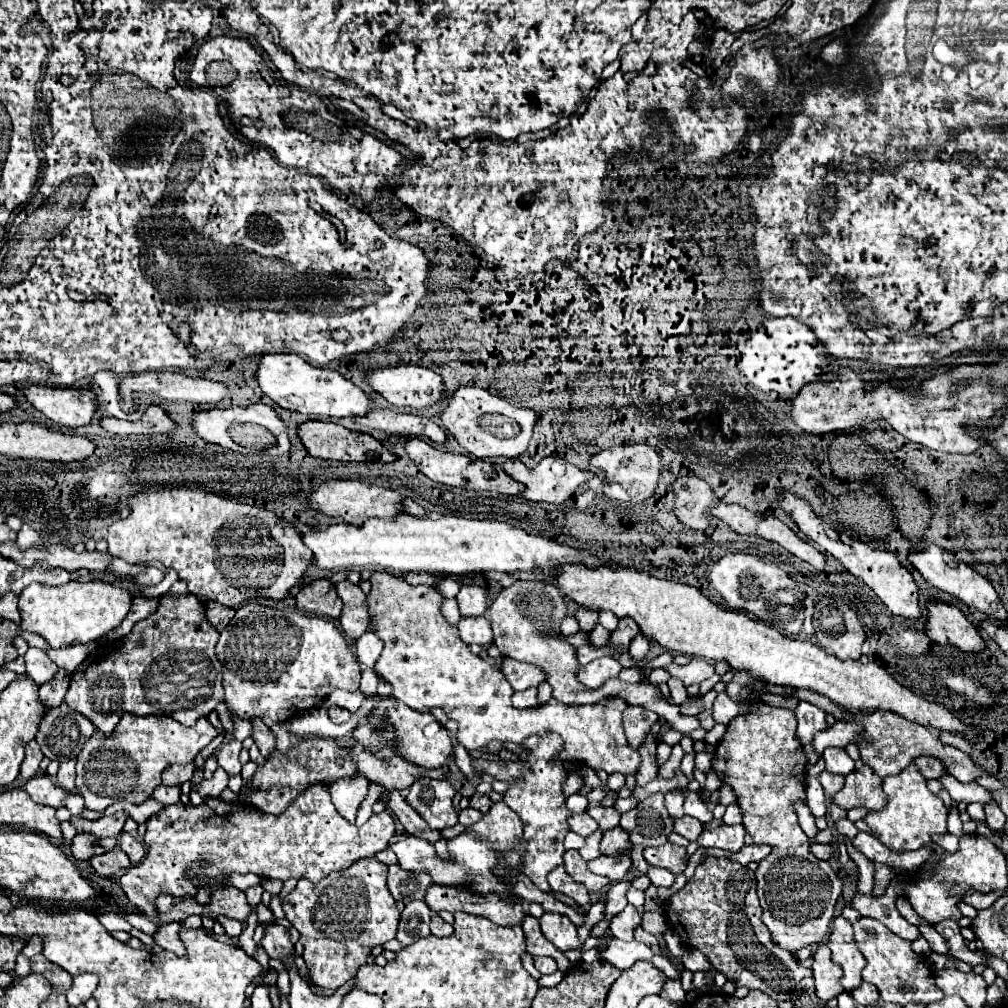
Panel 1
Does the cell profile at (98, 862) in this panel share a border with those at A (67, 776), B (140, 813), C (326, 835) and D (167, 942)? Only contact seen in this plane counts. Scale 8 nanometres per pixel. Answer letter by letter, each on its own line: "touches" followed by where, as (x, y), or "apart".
A: apart
B: apart
C: touches (124, 870)
D: apart

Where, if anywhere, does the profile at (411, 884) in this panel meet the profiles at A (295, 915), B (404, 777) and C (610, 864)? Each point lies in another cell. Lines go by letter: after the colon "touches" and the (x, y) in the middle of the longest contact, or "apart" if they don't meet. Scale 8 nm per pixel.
A: touches (387, 885)
B: apart
C: apart

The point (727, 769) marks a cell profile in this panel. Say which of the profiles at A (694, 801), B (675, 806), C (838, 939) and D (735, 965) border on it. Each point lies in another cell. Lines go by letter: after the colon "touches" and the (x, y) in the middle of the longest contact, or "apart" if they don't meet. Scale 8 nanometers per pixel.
A: apart
B: apart
C: touches (830, 930)
D: touches (764, 922)

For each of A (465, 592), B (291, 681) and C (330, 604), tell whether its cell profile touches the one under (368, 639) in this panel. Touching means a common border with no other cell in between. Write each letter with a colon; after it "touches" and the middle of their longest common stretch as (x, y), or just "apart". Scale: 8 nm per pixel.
A: apart
B: touches (356, 656)
C: apart

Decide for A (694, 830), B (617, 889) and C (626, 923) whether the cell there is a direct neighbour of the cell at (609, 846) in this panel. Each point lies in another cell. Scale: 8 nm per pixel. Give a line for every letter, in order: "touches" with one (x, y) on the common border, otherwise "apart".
A: apart
B: apart
C: apart

